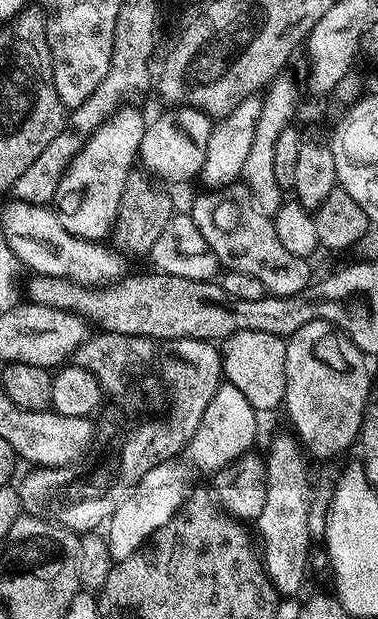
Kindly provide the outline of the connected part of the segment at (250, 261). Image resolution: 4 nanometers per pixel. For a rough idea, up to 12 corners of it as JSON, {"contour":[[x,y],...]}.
{"contour":[[247,187],[212,189],[190,214],[221,268],[298,295],[311,262],[282,246]]}

